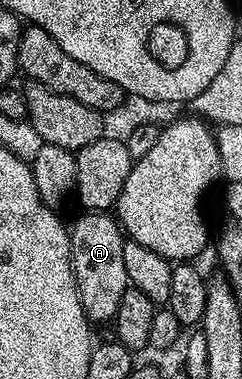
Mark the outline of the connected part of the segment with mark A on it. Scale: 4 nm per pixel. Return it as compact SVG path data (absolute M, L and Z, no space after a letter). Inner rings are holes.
M84 211L76 222L71 222L70 236L72 238L72 270L76 286L80 292L80 302L84 305L84 313L89 322L111 322L118 311L118 305L122 303L122 295L130 288L126 275L126 262L122 260L122 247L126 240L126 234L120 228L119 221L108 211Z

